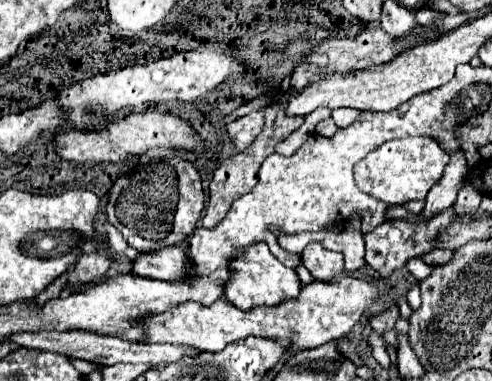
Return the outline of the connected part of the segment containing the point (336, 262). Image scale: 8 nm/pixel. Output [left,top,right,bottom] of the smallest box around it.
[302,244,344,282]

